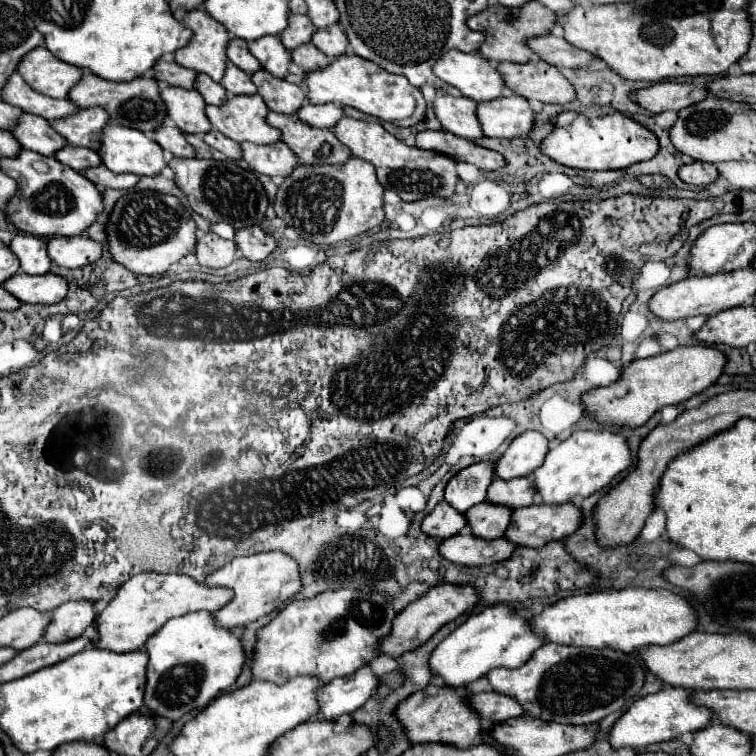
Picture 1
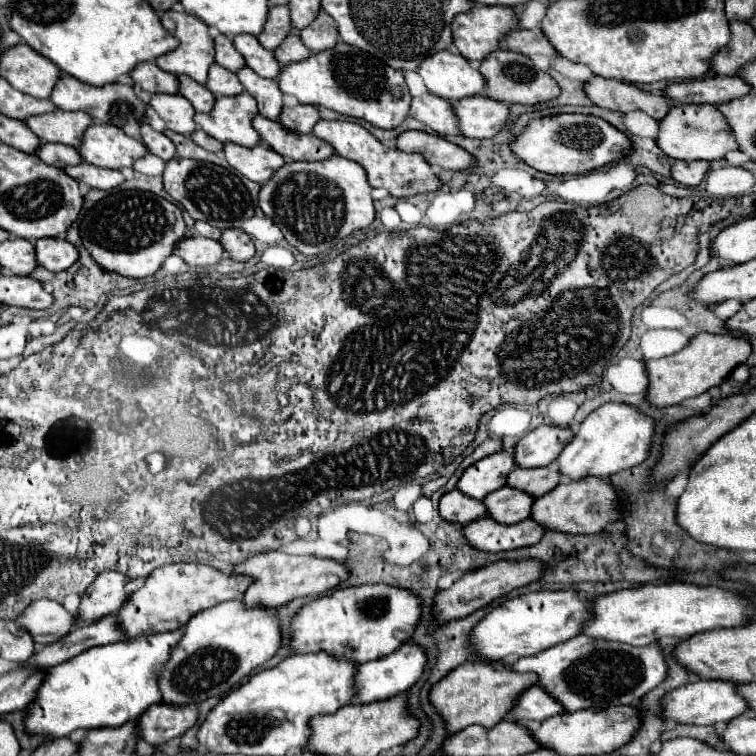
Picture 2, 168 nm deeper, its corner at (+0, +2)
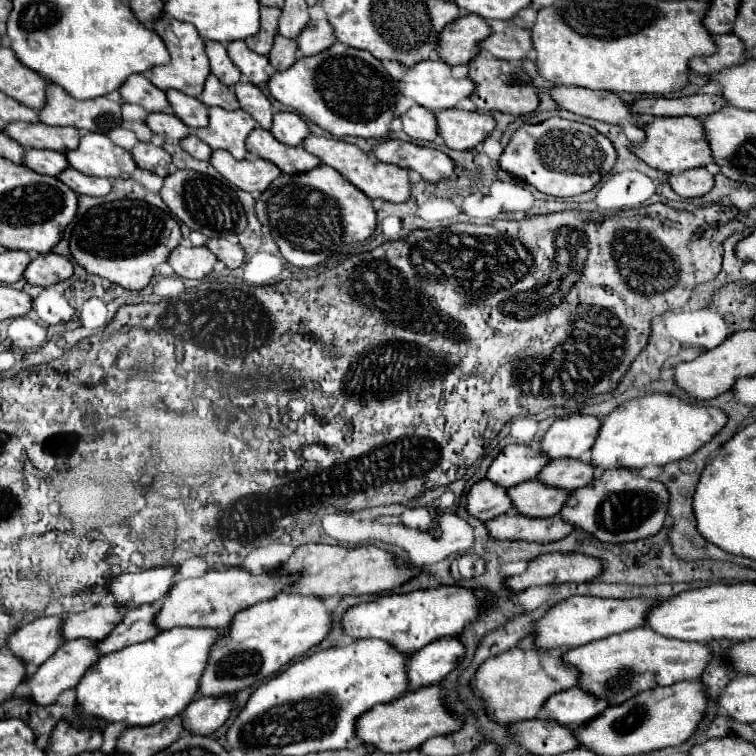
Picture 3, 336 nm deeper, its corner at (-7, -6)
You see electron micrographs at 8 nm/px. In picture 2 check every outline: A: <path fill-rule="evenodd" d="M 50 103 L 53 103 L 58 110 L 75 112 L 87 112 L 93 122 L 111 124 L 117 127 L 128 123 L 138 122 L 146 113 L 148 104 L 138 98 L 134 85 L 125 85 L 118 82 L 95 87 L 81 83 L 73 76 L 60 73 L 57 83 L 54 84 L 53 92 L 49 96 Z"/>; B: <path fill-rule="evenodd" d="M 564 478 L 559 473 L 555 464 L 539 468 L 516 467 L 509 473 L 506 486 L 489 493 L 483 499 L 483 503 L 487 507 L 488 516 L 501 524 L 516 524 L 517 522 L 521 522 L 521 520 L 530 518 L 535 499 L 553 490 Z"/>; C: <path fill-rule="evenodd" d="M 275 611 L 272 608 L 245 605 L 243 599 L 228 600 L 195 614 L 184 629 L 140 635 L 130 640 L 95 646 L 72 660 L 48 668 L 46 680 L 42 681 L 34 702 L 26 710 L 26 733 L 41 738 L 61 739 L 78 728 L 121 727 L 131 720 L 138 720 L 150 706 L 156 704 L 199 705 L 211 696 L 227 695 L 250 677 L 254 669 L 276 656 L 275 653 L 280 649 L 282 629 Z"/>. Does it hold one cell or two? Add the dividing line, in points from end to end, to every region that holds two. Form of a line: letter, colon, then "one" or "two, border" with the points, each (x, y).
A: one
B: two, border (506, 485), (508, 484), (519, 490), (526, 491), (536, 498)
C: two, border (184, 629), (182, 636), (169, 653), (168, 659), (160, 671), (157, 680), (162, 702)

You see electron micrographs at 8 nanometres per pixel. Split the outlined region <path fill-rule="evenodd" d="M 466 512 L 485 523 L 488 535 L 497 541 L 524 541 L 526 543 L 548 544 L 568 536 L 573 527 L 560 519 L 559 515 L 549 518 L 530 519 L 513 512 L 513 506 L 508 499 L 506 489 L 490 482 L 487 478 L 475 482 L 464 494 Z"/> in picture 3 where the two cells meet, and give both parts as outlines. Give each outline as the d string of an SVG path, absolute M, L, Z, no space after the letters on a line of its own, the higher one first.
M487 478L475 482L464 496L466 512L483 523L513 512L513 506L508 499L506 489L490 482Z
M509 512L487 520L488 535L497 541L524 541L526 543L548 544L568 536L573 527L560 519L559 515L549 518L530 519L515 512Z

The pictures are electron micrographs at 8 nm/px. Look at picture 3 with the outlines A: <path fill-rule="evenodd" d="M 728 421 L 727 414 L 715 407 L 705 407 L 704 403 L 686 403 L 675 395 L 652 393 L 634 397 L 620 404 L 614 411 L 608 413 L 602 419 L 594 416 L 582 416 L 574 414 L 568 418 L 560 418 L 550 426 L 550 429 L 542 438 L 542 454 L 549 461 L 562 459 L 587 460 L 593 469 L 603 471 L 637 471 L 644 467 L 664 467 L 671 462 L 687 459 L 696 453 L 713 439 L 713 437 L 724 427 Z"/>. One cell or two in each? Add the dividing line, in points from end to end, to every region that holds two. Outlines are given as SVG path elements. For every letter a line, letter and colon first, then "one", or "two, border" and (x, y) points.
A: two, border (601, 419), (595, 438), (587, 456)

